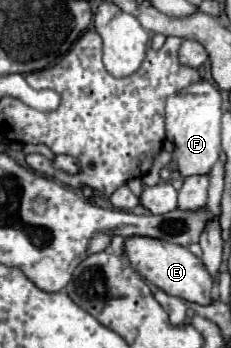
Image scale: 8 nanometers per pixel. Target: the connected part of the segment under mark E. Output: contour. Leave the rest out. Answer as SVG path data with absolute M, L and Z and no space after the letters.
M130 236L124 240L124 256L130 262L130 266L150 284L158 286L170 296L184 298L188 302L196 304L210 304L212 296L212 276L206 272L202 266L202 260L196 258L188 248L172 244L172 242L162 242L158 238L150 236Z

